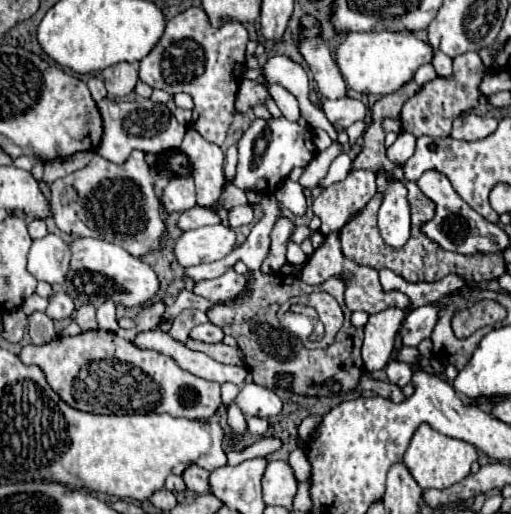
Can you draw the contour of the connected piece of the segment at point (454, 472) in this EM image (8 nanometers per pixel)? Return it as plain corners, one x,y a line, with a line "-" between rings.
420,424
418,430
414,432
410,446
404,454
404,464
410,470
410,474
414,476
414,480
424,488
446,488
452,486
456,482
460,482
462,478
466,478
470,474
472,464
478,460
478,452
472,444
464,442
464,440
456,440
450,436
444,436
440,432
436,432
432,426
428,424

